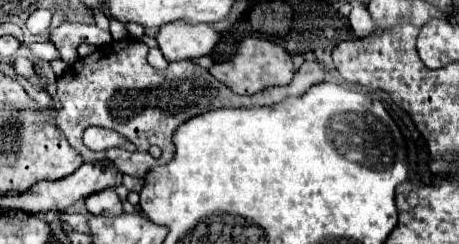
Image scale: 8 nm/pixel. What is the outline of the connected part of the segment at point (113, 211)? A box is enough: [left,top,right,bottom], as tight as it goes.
[85,188,123,216]

